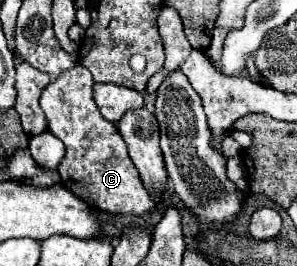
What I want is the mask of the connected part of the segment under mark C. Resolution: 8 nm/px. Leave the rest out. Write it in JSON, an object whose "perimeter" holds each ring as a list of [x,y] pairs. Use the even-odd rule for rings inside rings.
{"perimeter":[[[77,64],[69,68],[69,72],[63,72],[59,78],[49,82],[41,92],[39,102],[47,116],[49,132],[63,140],[67,148],[67,154],[59,168],[61,184],[85,200],[89,206],[95,206],[103,212],[145,216],[155,210],[157,200],[151,196],[145,184],[141,184],[141,176],[131,164],[117,126],[105,120],[101,112],[97,112],[97,104],[93,100],[93,84],[95,82],[91,78],[91,72],[83,64]]]}

